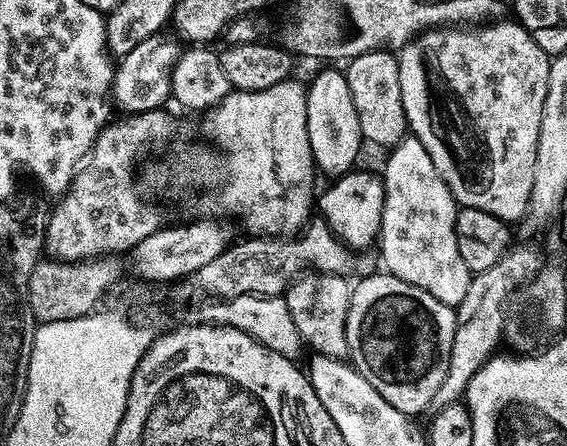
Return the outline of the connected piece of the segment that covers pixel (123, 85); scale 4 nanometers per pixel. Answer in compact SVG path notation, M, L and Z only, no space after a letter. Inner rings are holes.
M166 34L151 35L141 45L137 45L129 53L118 60L115 76L111 82L110 98L114 106L128 111L128 116L139 117L144 113L155 113L166 99L172 98L171 70L179 58L181 43L178 38L166 39Z

